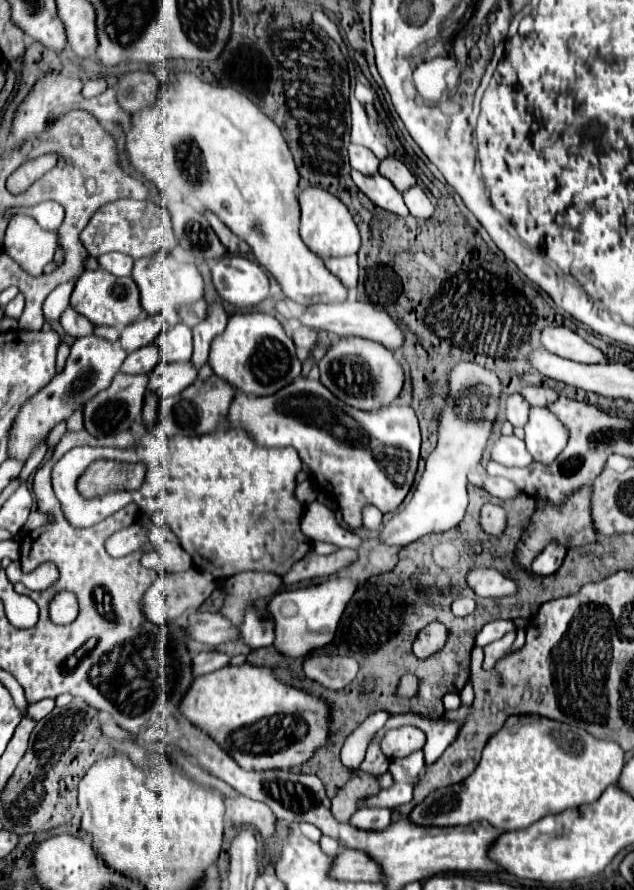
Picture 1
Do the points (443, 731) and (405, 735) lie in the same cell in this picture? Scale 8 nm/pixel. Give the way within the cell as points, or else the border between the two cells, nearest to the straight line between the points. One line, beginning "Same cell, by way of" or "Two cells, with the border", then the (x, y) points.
Two cells, with the border (386, 731), (405, 725), (417, 726), (418, 728), (420, 728), (420, 730), (423, 730), (424, 734), (426, 734), (427, 736), (427, 742), (423, 750)

